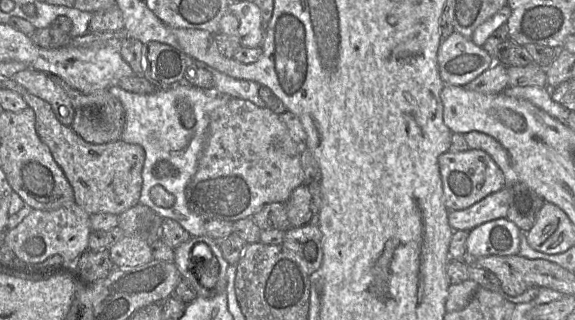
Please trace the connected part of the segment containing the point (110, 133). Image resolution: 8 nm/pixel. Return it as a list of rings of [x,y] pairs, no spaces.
[[[49,74],[49,76],[69,97],[74,109],[71,128],[80,137],[92,144],[108,143],[121,139],[121,134],[125,125],[125,111],[119,99],[112,95],[109,90],[84,94],[69,86],[59,76],[55,74]]]

